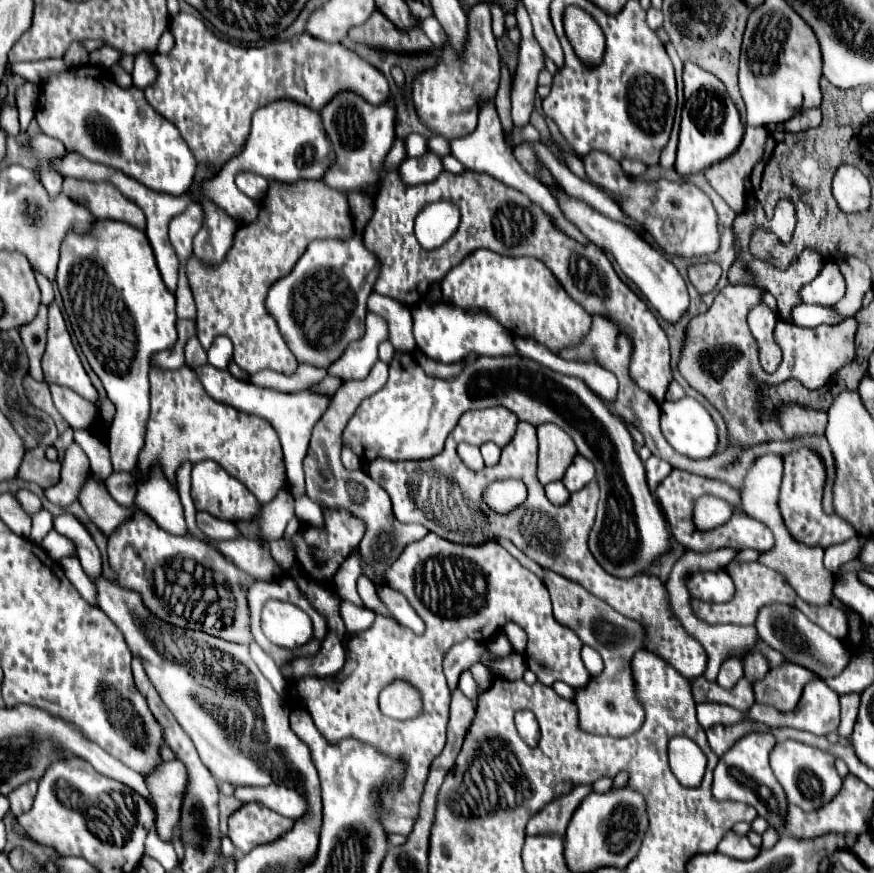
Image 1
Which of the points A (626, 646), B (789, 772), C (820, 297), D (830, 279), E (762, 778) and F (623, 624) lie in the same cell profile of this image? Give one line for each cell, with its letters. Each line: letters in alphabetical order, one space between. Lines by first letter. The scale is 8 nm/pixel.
A F
B
C D
E

